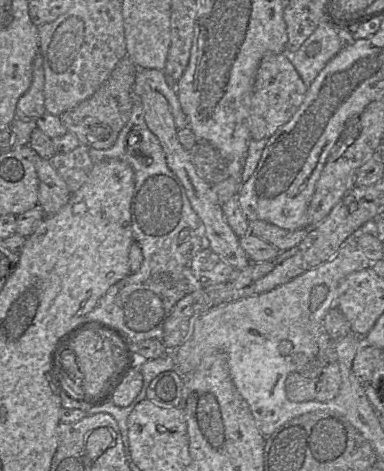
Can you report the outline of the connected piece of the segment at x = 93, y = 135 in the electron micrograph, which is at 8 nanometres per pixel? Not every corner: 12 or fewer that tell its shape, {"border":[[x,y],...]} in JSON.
{"border":[[121,59],[60,116],[80,145],[109,149],[131,116],[138,67]]}

